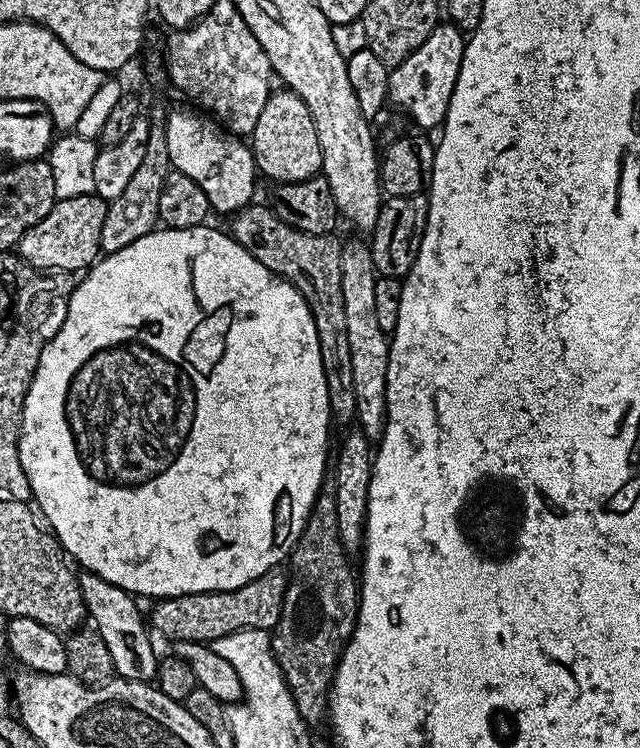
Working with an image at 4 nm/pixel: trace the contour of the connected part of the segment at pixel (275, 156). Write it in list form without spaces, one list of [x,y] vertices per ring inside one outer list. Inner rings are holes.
[[[287,90],[273,91],[269,95],[258,117],[258,126],[254,126],[252,131],[250,147],[257,173],[261,177],[269,176],[276,184],[308,180],[311,176],[321,175],[324,167],[318,134],[314,130],[314,118],[310,118],[306,102]]]

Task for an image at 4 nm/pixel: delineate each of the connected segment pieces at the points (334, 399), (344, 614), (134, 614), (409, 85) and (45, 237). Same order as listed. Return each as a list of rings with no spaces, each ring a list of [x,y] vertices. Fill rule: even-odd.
[[[251,202],[231,213],[230,235],[247,252],[254,254],[266,270],[293,284],[306,298],[314,326],[318,330],[318,346],[322,350],[322,374],[326,374],[328,415],[333,421],[356,424],[358,402],[354,395],[354,373],[350,363],[350,341],[346,339],[346,310],[342,306],[341,241],[332,234],[306,234],[278,218],[267,203]]]
[[[332,490],[321,491],[316,497],[306,526],[291,550],[291,560],[282,614],[270,633],[272,653],[305,725],[323,725],[336,662],[356,626],[358,607],[358,580],[339,537],[337,503]]]
[[[81,571],[78,579],[87,615],[102,642],[106,642],[106,650],[110,650],[110,658],[116,667],[115,675],[121,680],[151,681],[156,674],[158,655],[152,649],[149,629],[146,624],[144,629],[144,624],[140,621],[140,608],[136,605],[139,603],[132,593],[106,582],[106,578],[98,578],[98,574],[93,572]]]
[[[441,22],[435,30],[401,64],[395,65],[388,74],[388,99],[397,104],[414,123],[417,129],[439,129],[443,125],[454,86],[458,82],[458,70],[462,66],[465,33],[450,22]]]
[[[95,194],[57,200],[50,214],[46,214],[46,218],[38,222],[38,226],[26,230],[26,234],[20,239],[18,245],[20,259],[37,270],[55,270],[57,273],[76,271],[79,273],[87,269],[95,264],[101,255],[102,222],[106,222],[108,206],[109,201]]]

